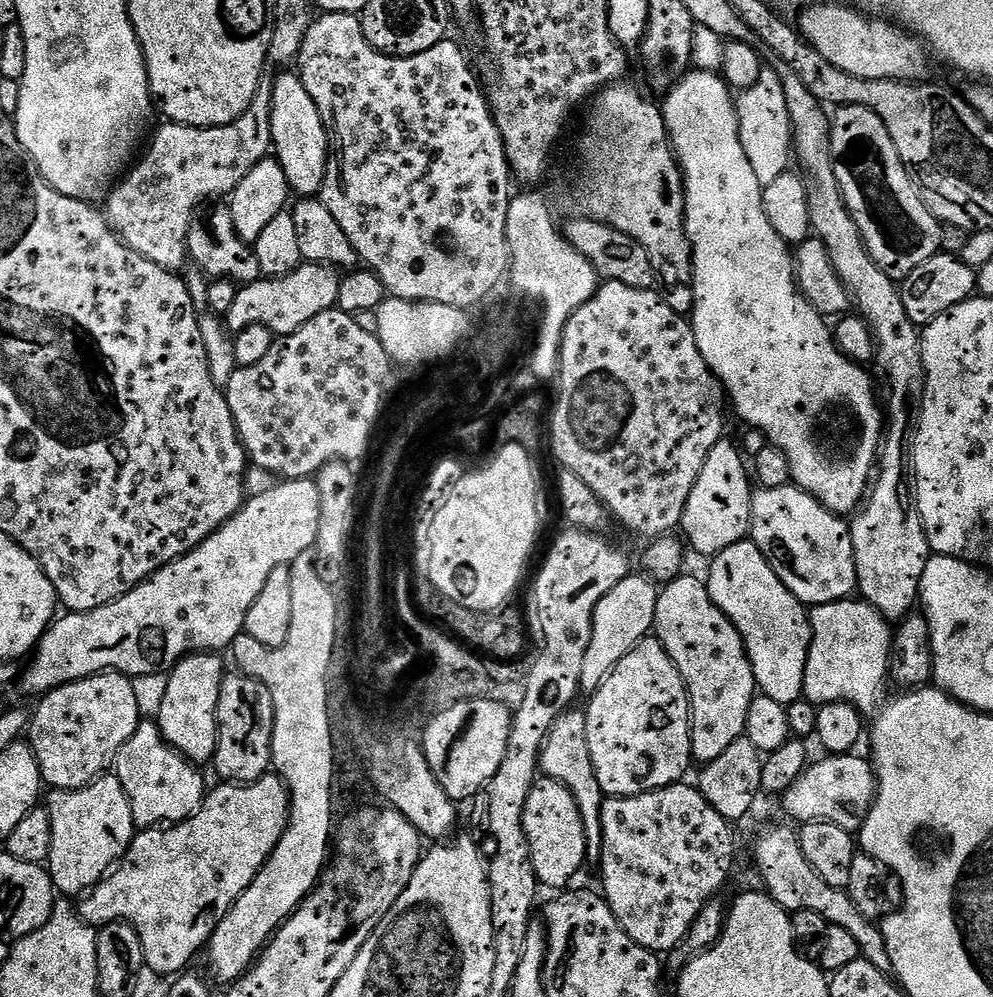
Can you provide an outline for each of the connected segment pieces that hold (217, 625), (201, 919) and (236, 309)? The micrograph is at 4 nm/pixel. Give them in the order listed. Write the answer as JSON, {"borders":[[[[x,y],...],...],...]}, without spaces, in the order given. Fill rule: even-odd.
{"borders":[[[[315,479],[306,480],[284,480],[270,490],[266,490],[266,494],[258,494],[251,497],[245,503],[240,511],[234,514],[234,518],[226,521],[222,527],[214,534],[210,534],[210,538],[206,538],[193,552],[186,553],[182,558],[178,558],[174,562],[170,562],[165,568],[158,569],[154,573],[151,580],[145,580],[143,584],[139,584],[134,590],[130,590],[122,598],[118,598],[114,602],[110,602],[106,606],[98,606],[98,610],[90,610],[89,612],[68,612],[59,618],[53,619],[48,631],[40,639],[34,651],[31,653],[30,659],[27,661],[28,669],[22,672],[22,680],[24,676],[24,688],[33,698],[39,698],[46,692],[52,692],[58,686],[69,684],[70,682],[78,682],[85,680],[91,676],[98,676],[101,672],[121,672],[123,676],[129,678],[141,676],[142,674],[165,674],[172,671],[181,658],[189,653],[194,652],[210,652],[213,654],[223,653],[223,648],[228,648],[235,642],[244,632],[244,623],[246,622],[246,614],[250,614],[250,606],[254,606],[254,598],[258,598],[258,594],[262,594],[262,586],[266,586],[266,578],[270,578],[270,573],[278,570],[278,566],[287,564],[289,566],[296,560],[301,559],[305,555],[304,552],[313,547],[316,543],[316,535],[318,534],[318,518],[320,517],[320,495],[318,494],[318,486]]],[[[266,774],[260,780],[255,780],[253,784],[234,784],[231,782],[217,783],[217,788],[205,795],[204,801],[200,803],[200,808],[188,820],[182,821],[181,824],[171,826],[161,826],[158,828],[146,828],[137,831],[133,836],[130,846],[126,850],[126,854],[120,859],[119,864],[79,901],[78,911],[80,919],[86,924],[91,924],[93,928],[99,930],[105,928],[108,924],[119,924],[121,922],[130,925],[138,934],[138,938],[142,944],[142,954],[144,955],[144,963],[147,971],[150,973],[157,972],[160,976],[175,977],[177,974],[183,973],[188,963],[195,958],[196,955],[205,951],[208,940],[214,934],[214,930],[218,926],[218,922],[222,922],[222,918],[234,906],[237,898],[246,890],[246,886],[250,886],[250,882],[254,882],[254,878],[262,870],[262,866],[270,858],[270,854],[278,846],[278,842],[282,838],[282,834],[288,829],[288,788],[284,785],[284,781],[275,774]]],[[[301,263],[288,276],[261,278],[253,284],[243,285],[234,298],[234,306],[226,314],[226,324],[233,333],[246,330],[246,326],[266,326],[277,337],[294,334],[310,318],[337,307],[341,273],[326,264]]]]}

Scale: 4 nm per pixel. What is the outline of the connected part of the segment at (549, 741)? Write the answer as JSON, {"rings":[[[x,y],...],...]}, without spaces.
{"rings":[[[576,711],[564,712],[554,722],[540,751],[539,771],[547,779],[562,782],[570,790],[570,794],[574,794],[574,802],[578,802],[578,810],[582,814],[582,826],[586,830],[587,863],[596,866],[599,865],[600,851],[602,850],[602,806],[606,797],[598,786],[598,778],[594,774],[594,762],[590,762],[590,746],[586,742],[584,712]]]}

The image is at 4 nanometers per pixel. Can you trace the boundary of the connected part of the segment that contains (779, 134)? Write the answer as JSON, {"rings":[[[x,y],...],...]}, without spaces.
{"rings":[[[770,66],[763,67],[758,82],[739,93],[735,106],[743,150],[758,182],[764,187],[774,182],[778,174],[786,172],[792,162],[792,123],[786,107],[785,88],[776,70]]]}

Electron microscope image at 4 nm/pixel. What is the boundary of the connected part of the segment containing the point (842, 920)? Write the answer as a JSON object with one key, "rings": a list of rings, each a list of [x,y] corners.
{"rings":[[[776,824],[762,829],[760,837],[756,840],[756,868],[764,879],[763,887],[767,895],[778,901],[788,913],[814,910],[814,914],[822,914],[822,918],[826,918],[829,924],[842,926],[842,930],[847,930],[854,937],[854,942],[858,942],[863,959],[878,966],[882,974],[893,975],[890,950],[886,950],[883,927],[875,920],[868,920],[866,914],[862,914],[862,910],[854,906],[845,889],[830,886],[830,882],[818,878],[818,870],[814,870],[814,866],[806,862],[806,854],[802,854],[800,837],[795,831],[779,828]]]}

